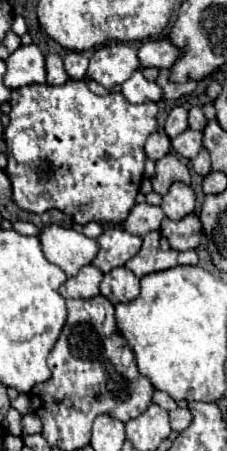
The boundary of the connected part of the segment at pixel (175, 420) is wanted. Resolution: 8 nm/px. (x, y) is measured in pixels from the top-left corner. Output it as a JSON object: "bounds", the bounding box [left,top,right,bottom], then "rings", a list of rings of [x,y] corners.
{"bounds":[170,407,192,431],"rings":[[[178,407],[178,409],[170,411],[170,425],[172,425],[174,431],[186,429],[186,427],[190,425],[190,421],[192,421],[192,415],[190,415],[190,411],[184,409],[184,407]]]}

